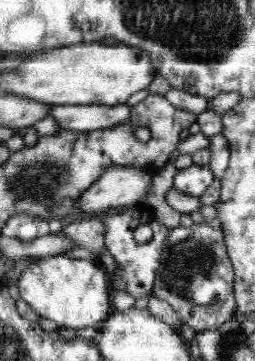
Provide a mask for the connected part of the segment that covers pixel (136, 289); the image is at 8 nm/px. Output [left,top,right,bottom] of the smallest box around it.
[91,206,167,297]

